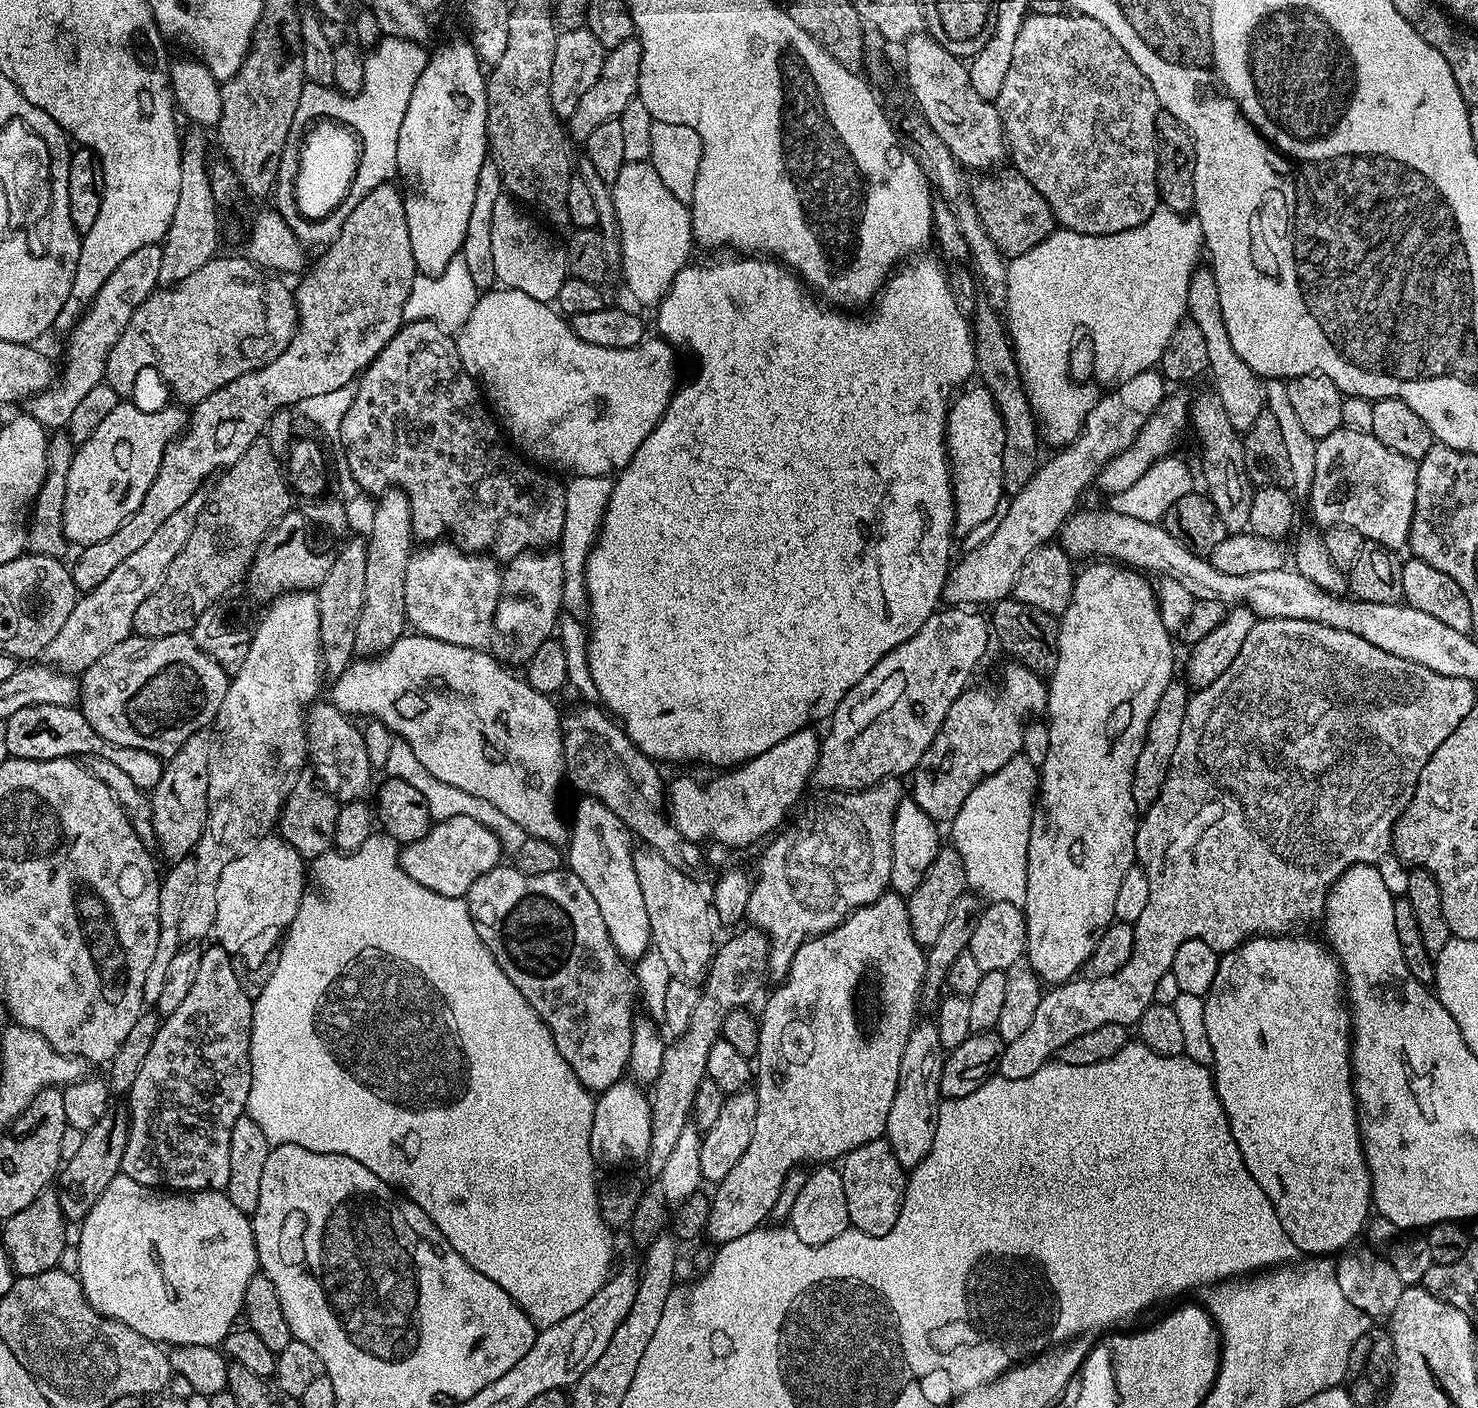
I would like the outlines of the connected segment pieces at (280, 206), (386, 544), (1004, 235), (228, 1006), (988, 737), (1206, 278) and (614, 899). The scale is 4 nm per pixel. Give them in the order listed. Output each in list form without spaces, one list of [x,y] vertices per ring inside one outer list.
[[[395,34],[381,35],[379,44],[367,53],[364,60],[364,83],[360,91],[352,95],[332,86],[305,83],[300,95],[301,105],[324,104],[325,117],[350,128],[358,137],[359,160],[352,185],[349,186],[348,193],[340,205],[329,216],[320,220],[304,219],[295,204],[295,182],[300,168],[301,145],[295,139],[288,139],[278,162],[278,174],[274,185],[274,197],[276,196],[274,208],[302,242],[309,245],[310,243],[323,245],[325,242],[335,240],[342,230],[342,222],[350,218],[350,210],[354,210],[354,206],[358,206],[358,202],[362,202],[362,198],[370,194],[374,186],[387,184],[397,175],[398,130],[402,126],[402,118],[406,114],[406,106],[414,90],[414,82],[418,82],[422,70],[428,64],[429,53],[424,52],[424,47],[423,43],[407,40]]]
[[[400,488],[388,489],[378,500],[380,505],[372,512],[372,529],[366,540],[366,598],[362,614],[358,614],[358,634],[354,638],[355,655],[360,658],[379,656],[406,632],[406,570],[414,545],[412,511],[407,494]]]
[[[1004,170],[984,174],[988,176],[978,177],[973,184],[971,181],[970,199],[972,205],[976,207],[976,213],[986,234],[994,238],[994,242],[1005,257],[1011,258],[1026,254],[1026,250],[1030,250],[1045,240],[1050,233],[1055,232],[1058,225],[1056,215],[1053,214],[1046,198],[1042,198],[1042,194],[1038,194],[1038,190],[1034,190],[1034,186],[1030,186],[1030,182],[1026,182],[1024,176],[1015,170],[1000,171]]]
[[[212,942],[212,943],[210,943],[210,944],[211,944],[211,945],[210,945],[210,946],[209,946],[209,948],[208,948],[208,949],[207,949],[207,948],[206,948],[206,947],[205,947],[205,948],[204,948],[204,949],[203,949],[203,951],[201,951],[201,954],[200,954],[200,961],[199,961],[199,962],[198,962],[198,974],[194,974],[194,986],[190,986],[190,994],[186,994],[186,999],[185,999],[185,1000],[183,1000],[183,1002],[182,1002],[182,1006],[178,1006],[178,1010],[174,1010],[174,1014],[170,1014],[170,1015],[169,1015],[169,1016],[166,1016],[166,1017],[163,1017],[163,1020],[162,1020],[162,1023],[161,1023],[161,1025],[160,1025],[160,1029],[159,1029],[159,1030],[158,1030],[158,1034],[157,1034],[157,1035],[156,1035],[156,1037],[155,1037],[155,1038],[154,1038],[154,1046],[150,1046],[150,1054],[146,1054],[146,1058],[145,1058],[145,1059],[144,1059],[144,1061],[143,1061],[143,1062],[142,1062],[142,1070],[138,1070],[138,1078],[134,1078],[134,1086],[133,1086],[133,1087],[132,1087],[132,1088],[131,1088],[131,1090],[130,1090],[130,1091],[128,1091],[128,1093],[126,1093],[126,1100],[128,1100],[128,1101],[126,1101],[126,1104],[127,1104],[127,1107],[128,1107],[128,1108],[129,1108],[129,1109],[130,1109],[130,1123],[129,1123],[129,1125],[128,1125],[128,1141],[127,1141],[127,1142],[126,1142],[126,1154],[122,1154],[122,1166],[121,1166],[121,1167],[120,1167],[120,1171],[121,1171],[121,1173],[123,1173],[123,1175],[126,1175],[126,1176],[129,1176],[129,1177],[130,1177],[130,1178],[134,1178],[134,1182],[138,1182],[138,1183],[139,1183],[139,1184],[141,1184],[141,1185],[142,1185],[142,1186],[146,1186],[146,1187],[147,1187],[147,1188],[154,1188],[154,1189],[159,1189],[159,1188],[160,1188],[160,1187],[161,1187],[161,1185],[163,1185],[163,1184],[160,1184],[160,1183],[162,1183],[162,1182],[163,1182],[163,1180],[169,1180],[169,1182],[170,1182],[170,1183],[172,1183],[172,1184],[169,1184],[169,1185],[172,1185],[172,1186],[175,1186],[175,1187],[176,1187],[176,1188],[177,1188],[177,1189],[179,1189],[179,1191],[181,1191],[181,1192],[211,1192],[211,1191],[213,1191],[213,1190],[224,1190],[224,1189],[227,1189],[227,1186],[228,1186],[228,1183],[229,1183],[229,1182],[230,1182],[230,1130],[234,1130],[234,1122],[238,1122],[238,1118],[239,1118],[239,1117],[240,1117],[240,1116],[242,1116],[242,1115],[245,1115],[245,1112],[246,1112],[246,1109],[247,1109],[247,1107],[248,1107],[248,1095],[249,1095],[249,1094],[250,1094],[250,1082],[251,1082],[251,1081],[252,1081],[252,1063],[251,1063],[251,1062],[250,1062],[250,1054],[249,1054],[249,1053],[248,1053],[248,1051],[249,1051],[249,1050],[250,1050],[250,1034],[251,1034],[251,1033],[252,1033],[252,1005],[253,1005],[253,1003],[254,1003],[254,1000],[253,1000],[253,997],[252,997],[252,996],[251,996],[251,995],[250,995],[250,994],[249,994],[249,993],[248,993],[248,991],[246,991],[246,990],[245,990],[245,989],[244,989],[244,988],[243,988],[243,987],[242,987],[242,985],[241,985],[241,984],[240,984],[240,983],[239,983],[239,982],[238,982],[238,974],[234,974],[234,966],[233,966],[233,965],[232,965],[232,958],[233,958],[233,953],[231,953],[231,952],[228,952],[228,951],[226,951],[226,950],[225,950],[225,949],[224,949],[224,948],[223,948],[223,947],[222,947],[222,945],[220,945],[220,944],[218,944],[218,943],[217,943],[217,942]]]
[[[1012,663],[1016,664],[1008,664],[1000,672],[1000,688],[974,688],[974,686],[965,688],[950,706],[937,736],[930,742],[929,748],[922,754],[915,771],[911,773],[910,798],[932,820],[951,822],[958,814],[962,802],[968,797],[972,787],[984,777],[1006,766],[1006,762],[1010,762],[1010,758],[1021,751],[1027,716],[1032,716],[1035,712],[1043,713],[1047,709],[1048,685],[1045,677],[1040,677],[1043,675],[1037,669],[1028,667],[1027,663]]]
[[[1200,266],[1193,272],[1188,291],[1187,315],[1198,322],[1202,335],[1206,337],[1208,372],[1212,376],[1210,384],[1218,398],[1222,398],[1222,406],[1226,410],[1226,418],[1230,418],[1230,426],[1234,426],[1234,430],[1241,434],[1249,432],[1255,419],[1266,408],[1262,380],[1254,370],[1250,370],[1250,366],[1242,358],[1238,358],[1238,350],[1234,350],[1234,342],[1230,342],[1230,334],[1226,332],[1226,322],[1222,318],[1218,282],[1211,267]]]
[[[581,799],[580,809],[572,820],[572,864],[570,870],[594,894],[598,910],[606,922],[610,942],[625,961],[635,962],[643,958],[652,944],[650,922],[644,914],[642,886],[638,886],[638,876],[630,863],[630,833],[618,817],[605,808],[601,800]]]

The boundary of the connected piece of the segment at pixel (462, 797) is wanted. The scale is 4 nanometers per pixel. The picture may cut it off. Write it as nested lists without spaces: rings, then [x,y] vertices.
[[[396,738],[393,741],[388,748],[388,757],[384,760],[385,766],[388,767],[387,775],[402,778],[406,782],[410,782],[410,786],[416,787],[422,794],[422,798],[426,798],[426,806],[430,810],[433,821],[474,818],[474,822],[478,822],[483,828],[490,829],[500,837],[501,849],[508,851],[509,848],[509,853],[515,854],[522,847],[526,833],[517,824],[510,822],[510,818],[506,818],[506,814],[502,814],[502,810],[498,810],[498,806],[478,798],[474,794],[466,794],[466,790],[458,790],[458,786],[450,786],[446,782],[434,778],[422,766],[422,762],[418,762],[418,758],[414,758],[414,750],[406,747],[403,739]]]

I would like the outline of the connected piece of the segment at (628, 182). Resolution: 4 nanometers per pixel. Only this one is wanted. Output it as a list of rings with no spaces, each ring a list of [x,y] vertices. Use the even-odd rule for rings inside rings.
[[[648,160],[625,162],[618,170],[618,178],[611,184],[614,214],[618,222],[618,253],[624,263],[624,276],[628,282],[628,292],[640,304],[659,305],[665,294],[676,281],[676,275],[689,263],[694,241],[692,239],[692,213],[683,200],[674,198],[666,190],[666,182],[658,176],[658,170]]]

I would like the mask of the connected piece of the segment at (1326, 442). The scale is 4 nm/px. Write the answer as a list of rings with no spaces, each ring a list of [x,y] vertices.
[[[1341,426],[1320,440],[1314,482],[1308,495],[1319,527],[1346,525],[1389,550],[1407,543],[1417,494],[1417,463],[1394,454],[1369,432]]]

